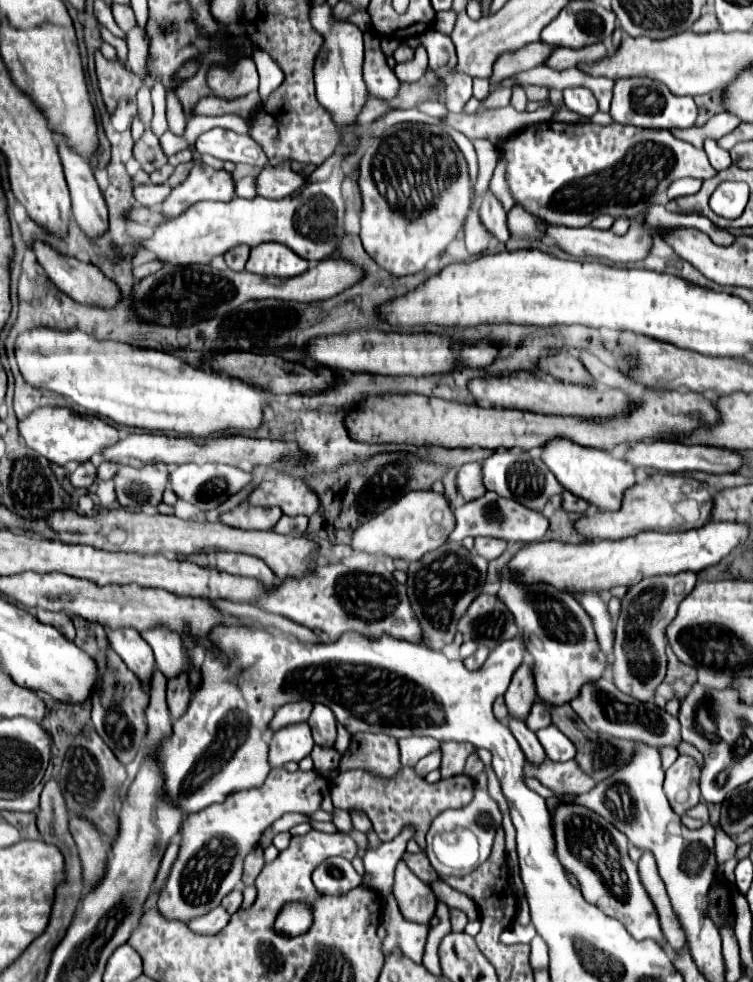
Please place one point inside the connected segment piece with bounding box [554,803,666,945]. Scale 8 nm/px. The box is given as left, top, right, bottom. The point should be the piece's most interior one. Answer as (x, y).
(586, 844)

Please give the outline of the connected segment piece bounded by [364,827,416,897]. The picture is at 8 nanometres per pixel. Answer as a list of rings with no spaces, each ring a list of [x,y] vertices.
[[[402,827],[402,831],[388,843],[382,843],[378,849],[368,849],[364,855],[364,865],[366,871],[372,875],[372,881],[368,887],[380,891],[380,895],[392,893],[392,883],[394,883],[394,869],[396,863],[400,861],[402,853],[406,851],[406,843],[414,837],[416,829],[414,827]]]

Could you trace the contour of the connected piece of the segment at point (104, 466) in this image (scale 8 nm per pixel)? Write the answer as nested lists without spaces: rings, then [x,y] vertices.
[[[102,461],[98,465],[98,477],[100,479],[112,479],[118,473],[118,465],[112,461]]]

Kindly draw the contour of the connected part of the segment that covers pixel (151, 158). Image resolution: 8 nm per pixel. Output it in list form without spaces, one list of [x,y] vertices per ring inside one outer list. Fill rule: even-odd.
[[[146,127],[144,135],[134,143],[134,157],[138,159],[138,163],[146,173],[152,173],[168,163],[168,157],[164,155],[160,141],[150,127]]]

